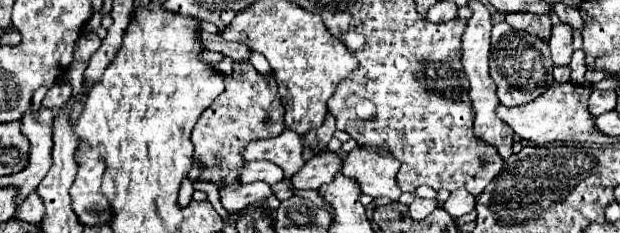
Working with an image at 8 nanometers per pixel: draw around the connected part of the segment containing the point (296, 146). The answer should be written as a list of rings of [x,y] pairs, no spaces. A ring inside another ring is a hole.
[[[285,129],[281,135],[273,139],[261,139],[253,141],[253,145],[245,147],[245,159],[255,161],[255,159],[267,159],[275,165],[279,165],[285,173],[295,175],[303,161],[303,141],[297,133]]]

